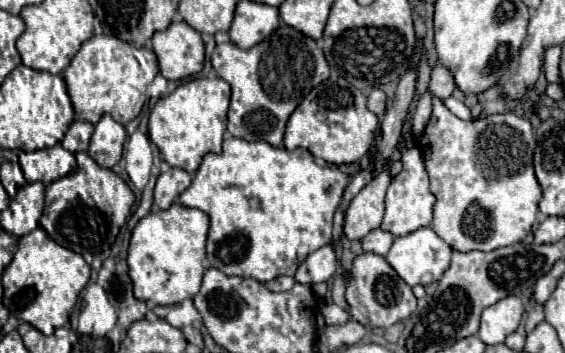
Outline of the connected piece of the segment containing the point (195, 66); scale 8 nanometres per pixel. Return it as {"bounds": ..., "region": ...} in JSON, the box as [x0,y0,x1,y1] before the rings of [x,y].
{"bounds":[151,21,205,79],"region":[[[185,21],[171,23],[165,31],[157,31],[151,41],[159,61],[159,73],[165,79],[187,79],[203,69],[205,47],[201,35]]]}

